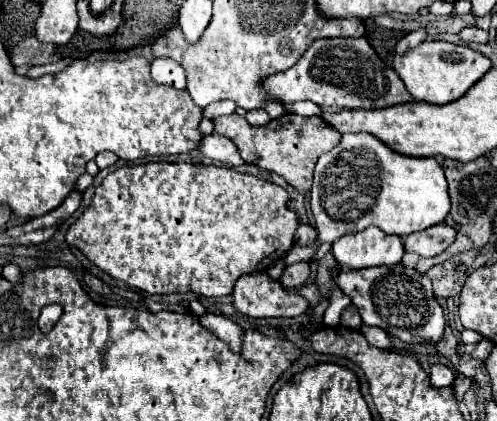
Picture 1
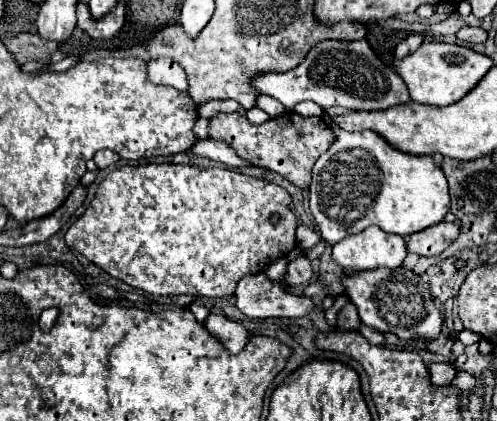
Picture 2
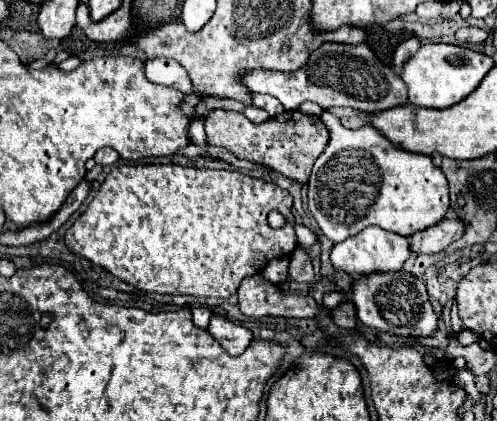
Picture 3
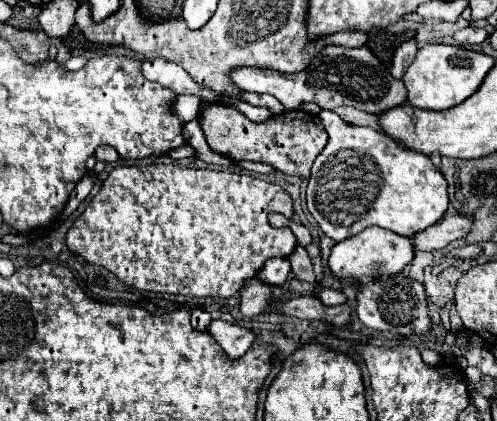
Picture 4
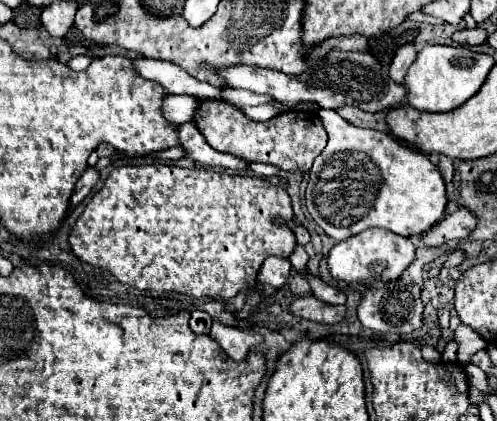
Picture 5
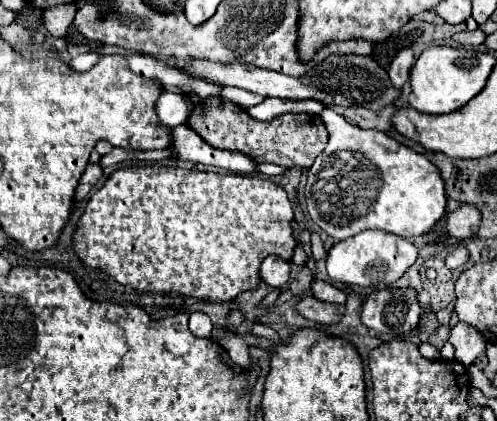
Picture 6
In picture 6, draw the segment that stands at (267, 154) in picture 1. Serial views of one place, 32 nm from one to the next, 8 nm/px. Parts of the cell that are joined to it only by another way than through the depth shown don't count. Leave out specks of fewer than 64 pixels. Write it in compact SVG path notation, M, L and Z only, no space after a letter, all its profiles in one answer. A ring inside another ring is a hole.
M190 96L190 98L196 104L196 108L194 108L188 124L214 148L244 152L246 156L250 156L256 162L272 162L272 164L278 164L278 166L284 166L284 168L296 168L296 166L298 168L310 168L314 158L326 148L328 132L326 132L326 126L324 126L324 122L318 114L284 114L284 116L278 116L270 122L260 122L260 120L250 118L240 106L236 106L232 102L222 102L218 98L202 100L198 96Z

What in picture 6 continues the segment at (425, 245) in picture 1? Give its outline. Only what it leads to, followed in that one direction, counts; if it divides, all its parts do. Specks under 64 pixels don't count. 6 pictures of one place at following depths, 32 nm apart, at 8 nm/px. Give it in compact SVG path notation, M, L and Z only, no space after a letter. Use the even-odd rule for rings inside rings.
M462 204L458 210L448 214L446 222L442 224L442 228L436 236L466 240L466 238L472 238L472 234L478 230L478 226L480 226L480 212L474 206Z

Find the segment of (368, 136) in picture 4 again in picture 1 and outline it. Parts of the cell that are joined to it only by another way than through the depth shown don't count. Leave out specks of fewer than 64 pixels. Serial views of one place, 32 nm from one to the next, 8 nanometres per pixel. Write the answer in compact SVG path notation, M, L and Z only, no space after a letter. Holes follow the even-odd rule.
M342 134L340 144L320 156L310 198L316 222L316 242L312 246L294 244L284 256L286 266L312 262L320 244L336 242L340 236L360 232L368 226L380 228L382 224L386 234L408 236L444 222L450 212L444 170L434 158L408 158L368 134Z

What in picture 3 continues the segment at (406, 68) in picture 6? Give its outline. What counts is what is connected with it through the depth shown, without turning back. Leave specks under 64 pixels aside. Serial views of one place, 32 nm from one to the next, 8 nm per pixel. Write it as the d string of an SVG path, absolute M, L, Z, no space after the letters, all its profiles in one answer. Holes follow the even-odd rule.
M412 36L412 38L404 40L404 42L396 48L396 52L394 52L394 72L396 72L396 74L400 74L400 66L402 66L418 48L420 48L420 38L418 38L418 36Z

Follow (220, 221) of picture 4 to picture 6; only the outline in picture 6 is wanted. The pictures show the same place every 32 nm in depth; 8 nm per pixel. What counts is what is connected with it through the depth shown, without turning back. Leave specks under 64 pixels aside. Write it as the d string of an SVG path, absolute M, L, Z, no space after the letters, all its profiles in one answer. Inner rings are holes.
M132 166L132 168L118 168L108 176L104 186L96 190L78 220L78 228L72 236L74 252L76 256L92 266L100 268L112 278L116 278L120 284L128 284L136 290L148 290L148 292L178 292L184 296L194 296L194 298L208 298L212 302L228 302L236 298L240 292L246 290L256 290L260 284L260 264L266 256L276 254L282 256L284 260L290 260L296 248L296 236L292 232L292 204L288 200L288 194L282 186L272 184L270 180L262 180L258 176L234 176L234 174L218 174L218 172L200 172L200 170L184 170L184 168L174 168L174 166Z

